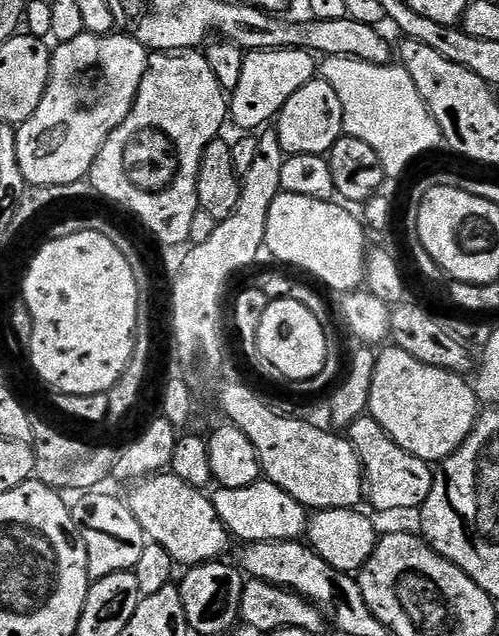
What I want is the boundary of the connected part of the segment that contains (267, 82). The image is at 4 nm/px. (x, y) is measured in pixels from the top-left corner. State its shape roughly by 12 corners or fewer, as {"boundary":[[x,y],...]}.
{"boundary":[[298,47],[252,49],[230,92],[244,133],[271,124],[318,59]]}

